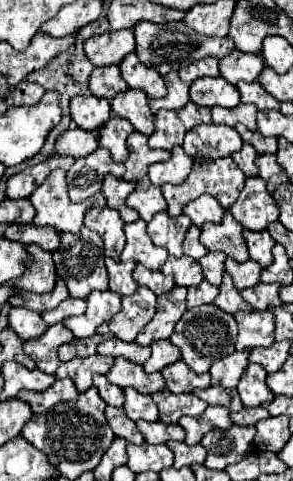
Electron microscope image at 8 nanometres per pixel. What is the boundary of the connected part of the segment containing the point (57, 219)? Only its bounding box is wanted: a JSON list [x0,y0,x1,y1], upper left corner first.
[29,170,107,234]

